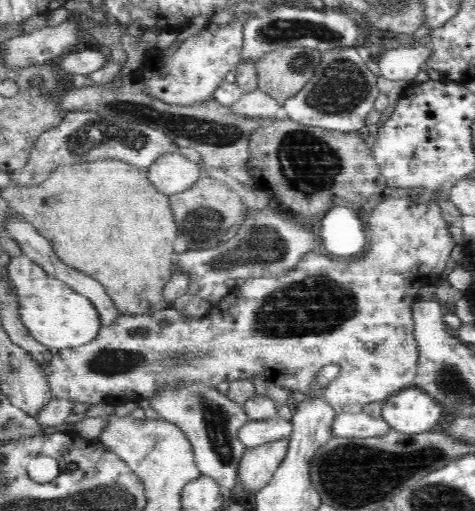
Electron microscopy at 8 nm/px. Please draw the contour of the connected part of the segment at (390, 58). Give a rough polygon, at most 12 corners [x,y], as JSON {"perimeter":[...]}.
{"perimeter":[[389,45],[374,54],[381,77],[413,83],[430,49]]}

